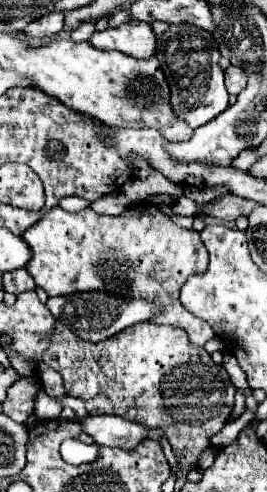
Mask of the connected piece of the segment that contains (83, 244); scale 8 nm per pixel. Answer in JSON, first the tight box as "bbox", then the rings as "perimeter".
{"bbox":[22,204,214,346],"perimeter":[[[140,204],[128,208],[120,216],[106,216],[96,214],[92,208],[72,214],[54,206],[22,234],[22,240],[32,250],[26,270],[48,296],[86,290],[106,290],[136,298],[158,296],[164,302],[164,314],[152,318],[152,322],[184,328],[190,342],[196,346],[204,346],[214,338],[214,330],[208,322],[190,314],[178,300],[184,282],[194,274],[206,272],[208,250],[196,230],[174,224],[158,208]]]}

